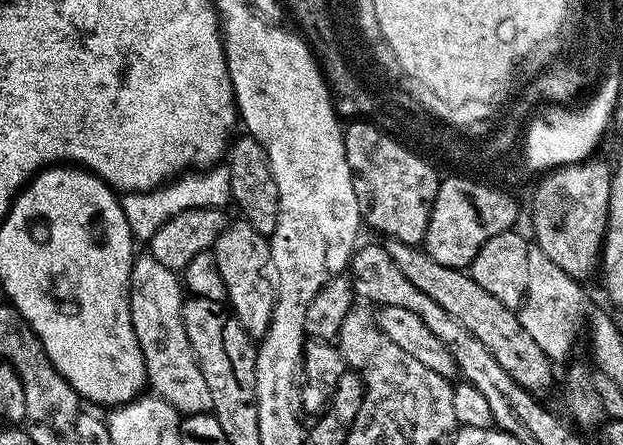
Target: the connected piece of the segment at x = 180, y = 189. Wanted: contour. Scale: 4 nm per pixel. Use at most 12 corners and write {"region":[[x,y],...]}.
{"region":[[227,167],[189,171],[120,201],[147,243],[173,215],[226,208]]}

